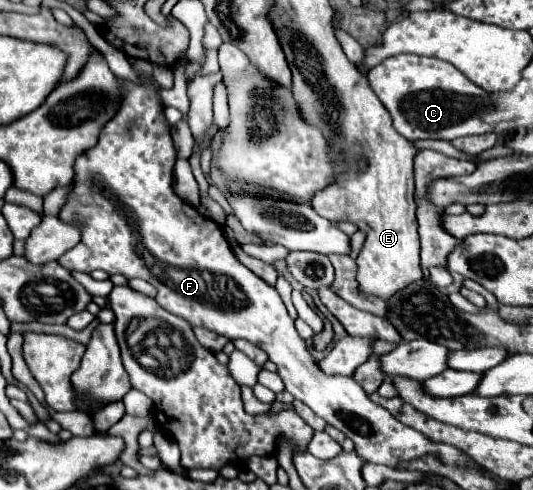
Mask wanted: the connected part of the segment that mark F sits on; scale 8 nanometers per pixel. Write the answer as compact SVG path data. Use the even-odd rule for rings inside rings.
M135 61L131 67L139 83L121 79L125 95L123 95L117 115L101 127L99 141L75 159L73 185L67 195L67 201L63 203L59 211L59 219L75 225L81 231L81 241L57 259L59 265L67 267L69 271L81 271L81 273L91 273L95 269L101 269L101 271L107 271L109 275L121 273L127 279L135 279L135 277L145 279L159 291L155 299L169 313L183 317L193 327L205 327L229 339L245 339L261 347L269 355L269 359L279 367L279 377L283 379L285 389L295 399L311 407L329 425L337 427L349 439L353 439L355 453L365 463L375 463L375 465L397 469L401 463L409 463L411 459L417 461L425 455L433 455L443 465L449 465L449 467L489 473L455 445L435 443L427 435L421 435L415 429L407 429L387 409L373 403L367 397L367 393L351 377L341 377L341 375L333 377L333 375L323 375L323 371L319 371L315 359L307 351L305 341L295 331L293 319L289 317L275 287L259 279L233 255L223 235L223 229L215 221L203 217L197 209L183 203L183 199L179 199L179 195L175 193L173 167L175 167L177 155L175 155L173 139L171 139L171 125L167 123L163 115L163 107L165 107L163 99L155 83L147 79L147 75L153 75L153 65L147 61Z

